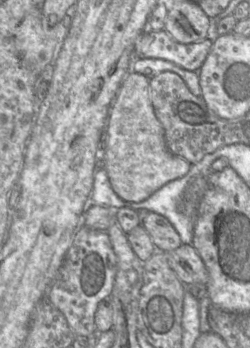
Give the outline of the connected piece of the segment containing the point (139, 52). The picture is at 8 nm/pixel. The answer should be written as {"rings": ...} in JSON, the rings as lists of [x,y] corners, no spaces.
{"rings":[[[165,30],[143,32],[135,42],[134,55],[140,59],[164,59],[182,69],[198,72],[212,44],[209,38],[194,43],[179,43]]]}

